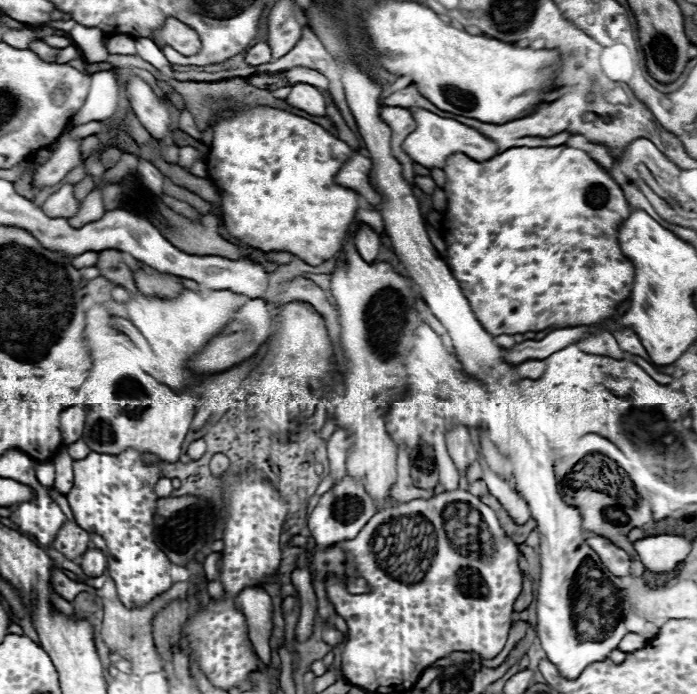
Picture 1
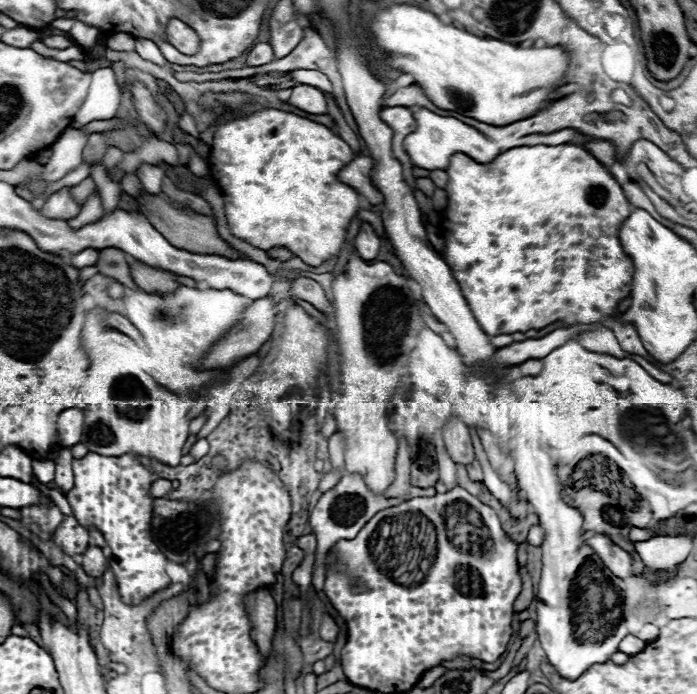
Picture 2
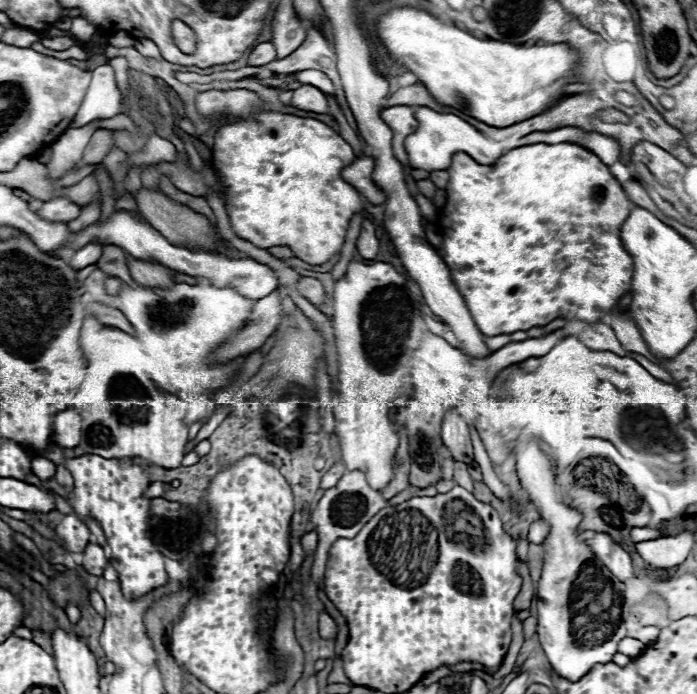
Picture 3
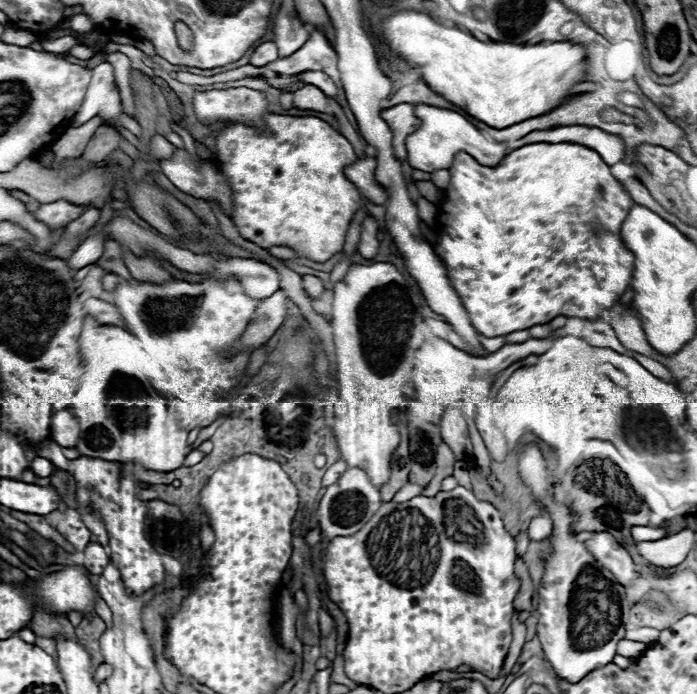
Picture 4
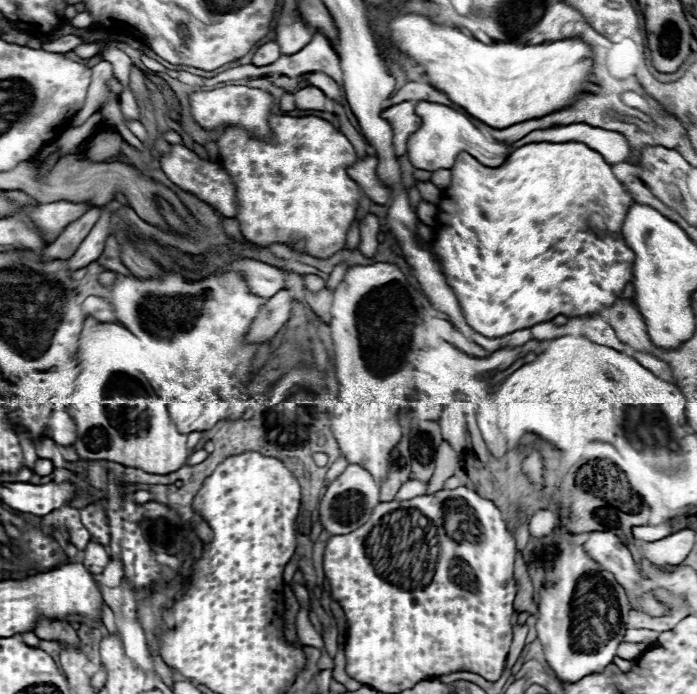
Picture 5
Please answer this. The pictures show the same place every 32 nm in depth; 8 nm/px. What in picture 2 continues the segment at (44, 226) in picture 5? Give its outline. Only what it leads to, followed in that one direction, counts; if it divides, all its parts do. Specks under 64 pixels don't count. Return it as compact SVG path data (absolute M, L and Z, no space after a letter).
M46 202L40 212L42 216L52 218L52 220L70 220L78 216L80 206L76 202Z

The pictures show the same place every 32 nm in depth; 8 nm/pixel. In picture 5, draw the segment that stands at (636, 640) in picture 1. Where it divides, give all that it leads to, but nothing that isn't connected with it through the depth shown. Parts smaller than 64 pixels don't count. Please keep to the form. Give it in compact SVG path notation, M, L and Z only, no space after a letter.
M622 642L622 644L618 646L618 656L620 656L620 658L626 658L626 660L632 660L632 658L638 658L644 650L646 650L646 646L642 646L642 644Z

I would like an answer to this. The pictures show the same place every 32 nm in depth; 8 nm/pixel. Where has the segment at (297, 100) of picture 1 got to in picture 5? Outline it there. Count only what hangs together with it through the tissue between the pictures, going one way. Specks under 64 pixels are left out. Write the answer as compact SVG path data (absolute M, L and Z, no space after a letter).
M308 86L308 88L298 90L294 94L294 100L296 100L298 110L324 110L324 104L326 104L324 92L316 86Z

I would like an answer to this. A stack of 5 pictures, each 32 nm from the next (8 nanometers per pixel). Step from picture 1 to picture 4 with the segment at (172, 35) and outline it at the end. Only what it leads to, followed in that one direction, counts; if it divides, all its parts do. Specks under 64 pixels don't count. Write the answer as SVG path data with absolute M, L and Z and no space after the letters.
M176 22L176 32L178 32L178 42L180 46L186 50L190 48L190 42L192 42L192 32L190 28L184 24L184 22Z

